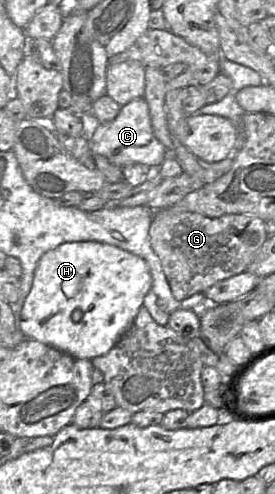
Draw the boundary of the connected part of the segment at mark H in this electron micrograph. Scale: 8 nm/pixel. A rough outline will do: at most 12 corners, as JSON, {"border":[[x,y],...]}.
{"border":[[97,241],[39,259],[26,336],[109,352],[152,286],[141,257]]}

